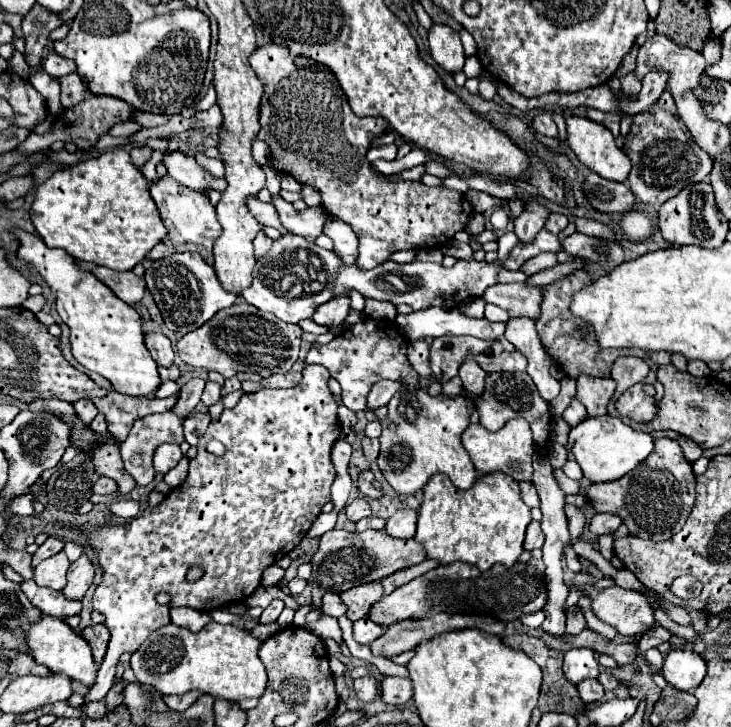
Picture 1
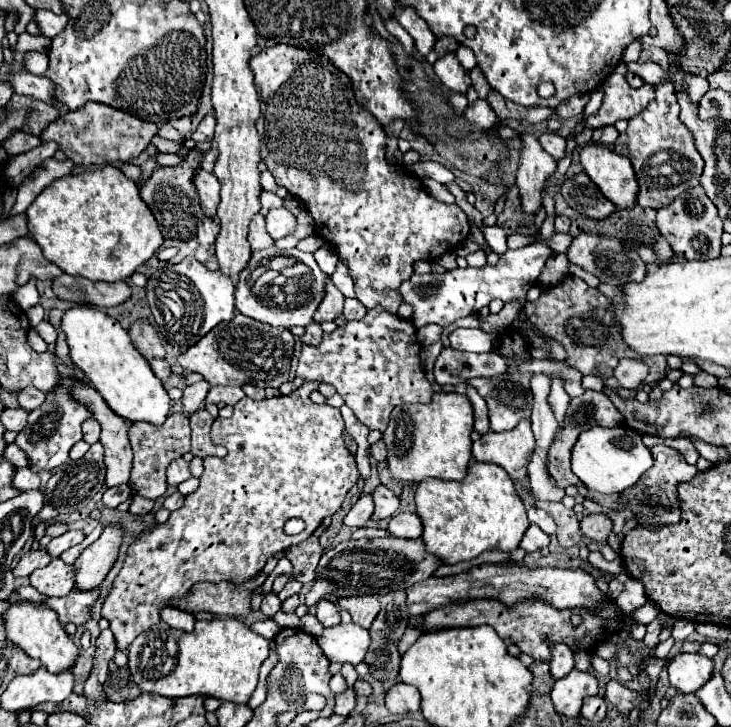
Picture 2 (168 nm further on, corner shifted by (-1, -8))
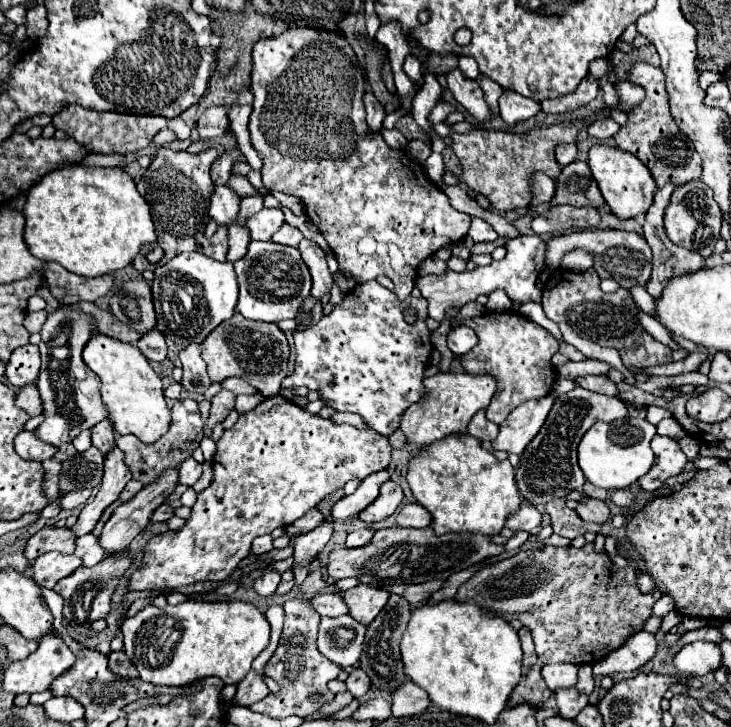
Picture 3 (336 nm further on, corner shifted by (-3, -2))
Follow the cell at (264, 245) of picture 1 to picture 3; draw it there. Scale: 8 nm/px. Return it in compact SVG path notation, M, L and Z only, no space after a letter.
M243 197L241 199L241 209L239 209L239 225L247 223L247 217L263 209L263 199L261 197Z

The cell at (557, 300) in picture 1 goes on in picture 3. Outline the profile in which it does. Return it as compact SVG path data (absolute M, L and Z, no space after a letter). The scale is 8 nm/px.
M557 269L543 289L543 309L545 315L555 323L567 323L579 337L589 339L603 347L617 347L621 351L623 363L629 369L647 369L653 365L665 365L671 361L671 349L655 341L637 321L637 305L633 303L627 289L615 293L603 293L599 287L599 275L595 269L589 271L567 271Z

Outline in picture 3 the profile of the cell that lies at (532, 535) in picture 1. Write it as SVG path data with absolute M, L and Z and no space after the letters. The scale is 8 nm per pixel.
M523 503L521 509L519 509L519 513L511 515L511 517L507 519L507 527L509 527L513 533L517 533L517 531L535 533L535 531L539 531L539 529L543 527L543 519L541 519L541 517L543 517L543 515L541 515L533 505Z

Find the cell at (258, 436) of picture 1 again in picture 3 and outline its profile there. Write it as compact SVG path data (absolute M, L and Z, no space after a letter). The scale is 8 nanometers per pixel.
M273 395L273 397L265 397L255 409L239 415L237 423L231 427L231 429L225 429L221 439L217 441L217 453L213 457L213 481L207 489L203 489L199 495L197 495L197 501L195 505L191 507L191 515L189 519L185 521L185 525L179 529L179 531L167 531L167 533L161 533L161 535L153 535L151 541L145 545L145 557L143 557L143 563L141 567L137 567L137 571L131 575L129 579L129 585L127 589L129 591L159 591L163 587L179 587L179 585L193 585L197 581L223 581L227 579L233 569L245 559L251 555L251 541L255 537L261 537L261 535L269 535L273 529L277 527L289 527L293 525L299 517L303 517L309 509L317 507L329 493L333 493L335 489L343 489L345 483L353 477L367 477L371 473L377 473L381 469L385 469L391 461L391 447L389 447L389 441L387 437L379 435L377 431L373 429L355 429L351 425L337 425L333 423L331 419L323 419L321 415L317 413L309 413L307 409L295 405L293 401L281 397L281 395Z

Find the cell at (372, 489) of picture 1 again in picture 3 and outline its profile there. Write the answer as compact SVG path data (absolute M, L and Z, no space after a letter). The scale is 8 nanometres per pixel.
M385 481L381 485L379 497L363 513L359 513L359 519L365 523L383 521L395 513L395 509L399 507L401 501L403 501L403 489L393 481Z

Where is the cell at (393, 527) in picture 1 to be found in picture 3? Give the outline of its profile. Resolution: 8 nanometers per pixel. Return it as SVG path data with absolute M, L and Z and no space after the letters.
M411 503L411 505L405 505L397 513L397 525L399 527L423 529L423 527L429 527L431 525L431 517L429 517L429 513L419 503Z

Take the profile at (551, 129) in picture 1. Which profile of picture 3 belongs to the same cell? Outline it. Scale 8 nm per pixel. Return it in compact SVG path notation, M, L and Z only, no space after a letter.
M559 143L559 145L555 147L555 157L557 157L557 163L559 163L561 167L573 163L575 157L577 157L577 145L575 145L575 143Z

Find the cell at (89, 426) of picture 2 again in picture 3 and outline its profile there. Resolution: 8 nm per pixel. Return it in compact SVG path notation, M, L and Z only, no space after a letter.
M103 419L99 421L93 429L91 429L91 441L97 449L103 451L103 455L107 455L113 445L115 445L115 431L113 431L113 425L109 419Z

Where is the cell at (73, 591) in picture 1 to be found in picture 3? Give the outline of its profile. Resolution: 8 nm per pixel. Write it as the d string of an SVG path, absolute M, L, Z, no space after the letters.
M167 469L167 473L163 473L163 477L161 477L157 483L143 487L133 499L129 499L127 503L121 503L121 505L113 511L113 515L109 517L109 521L105 523L103 533L101 533L101 537L99 537L99 545L103 547L105 555L123 553L123 551L129 547L129 543L139 535L139 531L145 529L145 525L149 523L151 513L163 503L163 499L175 489L175 485L177 485L177 469Z

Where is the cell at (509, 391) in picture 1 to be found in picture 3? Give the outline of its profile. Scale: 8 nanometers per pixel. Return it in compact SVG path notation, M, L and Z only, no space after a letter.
M503 311L503 313L483 313L475 319L465 319L461 325L469 325L475 329L479 343L463 355L463 369L471 375L491 373L497 381L497 391L487 407L487 419L493 423L501 423L509 417L509 413L525 401L541 399L549 395L551 385L555 381L555 371L551 365L551 355L557 351L557 339L539 327L537 323L529 321L521 313Z

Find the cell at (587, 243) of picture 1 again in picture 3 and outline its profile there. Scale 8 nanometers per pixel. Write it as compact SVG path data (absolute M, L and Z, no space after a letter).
M587 229L587 231L577 231L577 233L571 233L571 235L553 237L553 239L547 241L545 265L547 267L559 267L563 255L569 253L569 251L575 251L575 249L583 249L583 251L593 255L593 261L595 261L593 267L595 267L595 271L599 273L601 279L615 279L625 289L629 289L633 285L645 285L649 281L649 275L651 275L651 247L637 233L617 231L617 229Z

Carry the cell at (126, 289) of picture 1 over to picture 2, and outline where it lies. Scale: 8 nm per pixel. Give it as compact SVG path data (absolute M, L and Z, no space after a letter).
M59 275L53 279L53 293L75 305L95 305L95 307L115 307L129 299L131 289L125 281L117 283L91 283L85 277Z

